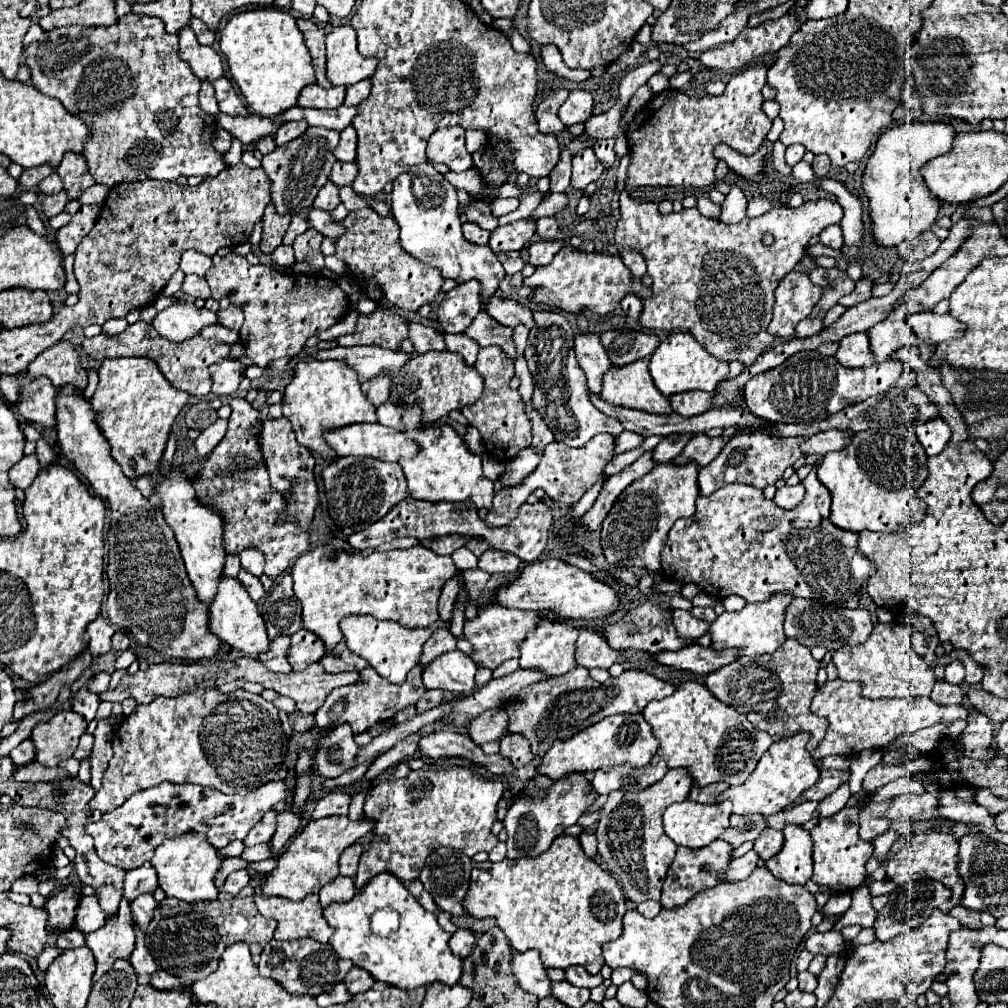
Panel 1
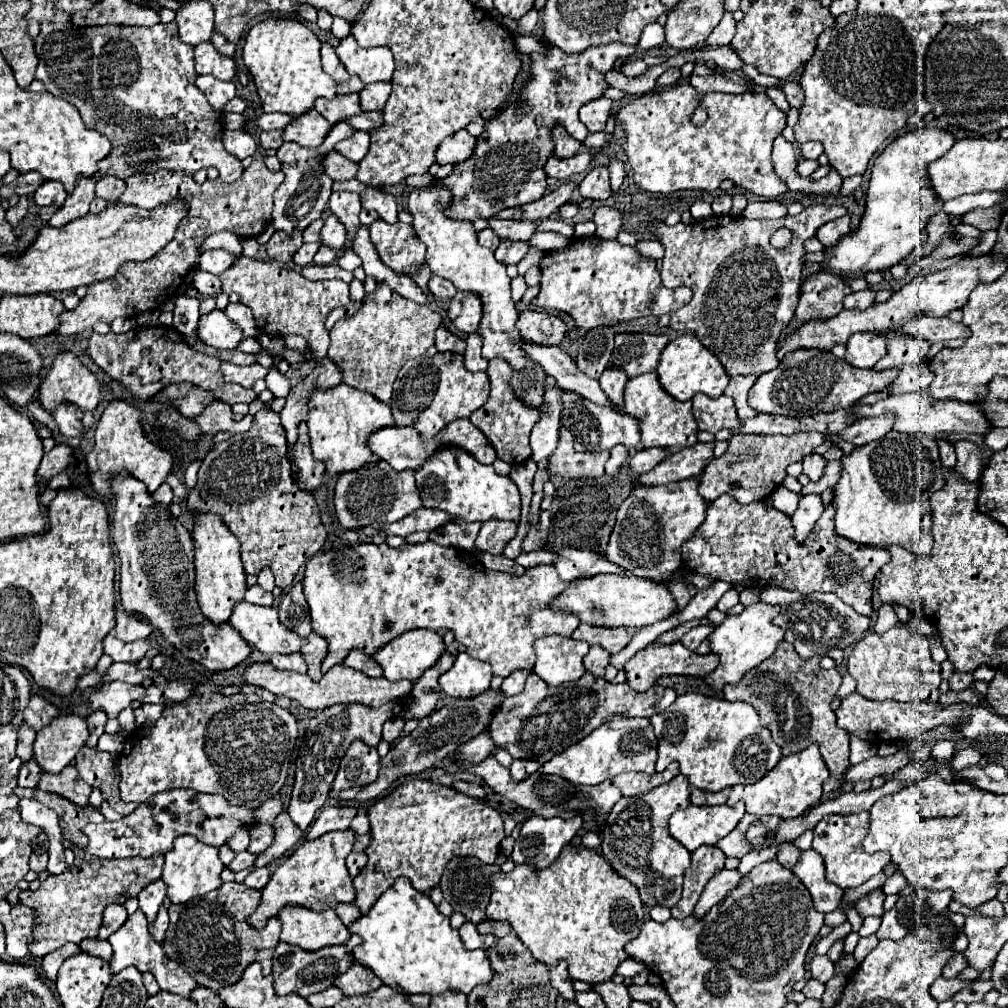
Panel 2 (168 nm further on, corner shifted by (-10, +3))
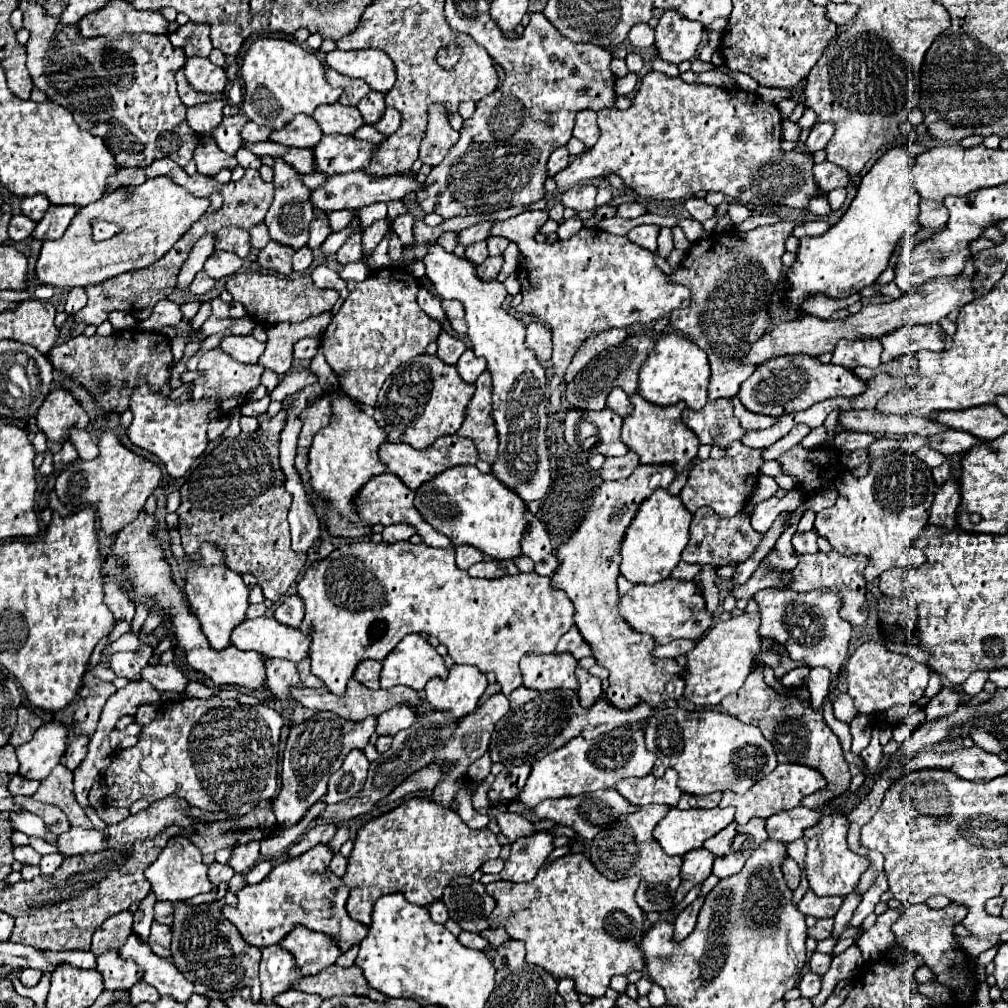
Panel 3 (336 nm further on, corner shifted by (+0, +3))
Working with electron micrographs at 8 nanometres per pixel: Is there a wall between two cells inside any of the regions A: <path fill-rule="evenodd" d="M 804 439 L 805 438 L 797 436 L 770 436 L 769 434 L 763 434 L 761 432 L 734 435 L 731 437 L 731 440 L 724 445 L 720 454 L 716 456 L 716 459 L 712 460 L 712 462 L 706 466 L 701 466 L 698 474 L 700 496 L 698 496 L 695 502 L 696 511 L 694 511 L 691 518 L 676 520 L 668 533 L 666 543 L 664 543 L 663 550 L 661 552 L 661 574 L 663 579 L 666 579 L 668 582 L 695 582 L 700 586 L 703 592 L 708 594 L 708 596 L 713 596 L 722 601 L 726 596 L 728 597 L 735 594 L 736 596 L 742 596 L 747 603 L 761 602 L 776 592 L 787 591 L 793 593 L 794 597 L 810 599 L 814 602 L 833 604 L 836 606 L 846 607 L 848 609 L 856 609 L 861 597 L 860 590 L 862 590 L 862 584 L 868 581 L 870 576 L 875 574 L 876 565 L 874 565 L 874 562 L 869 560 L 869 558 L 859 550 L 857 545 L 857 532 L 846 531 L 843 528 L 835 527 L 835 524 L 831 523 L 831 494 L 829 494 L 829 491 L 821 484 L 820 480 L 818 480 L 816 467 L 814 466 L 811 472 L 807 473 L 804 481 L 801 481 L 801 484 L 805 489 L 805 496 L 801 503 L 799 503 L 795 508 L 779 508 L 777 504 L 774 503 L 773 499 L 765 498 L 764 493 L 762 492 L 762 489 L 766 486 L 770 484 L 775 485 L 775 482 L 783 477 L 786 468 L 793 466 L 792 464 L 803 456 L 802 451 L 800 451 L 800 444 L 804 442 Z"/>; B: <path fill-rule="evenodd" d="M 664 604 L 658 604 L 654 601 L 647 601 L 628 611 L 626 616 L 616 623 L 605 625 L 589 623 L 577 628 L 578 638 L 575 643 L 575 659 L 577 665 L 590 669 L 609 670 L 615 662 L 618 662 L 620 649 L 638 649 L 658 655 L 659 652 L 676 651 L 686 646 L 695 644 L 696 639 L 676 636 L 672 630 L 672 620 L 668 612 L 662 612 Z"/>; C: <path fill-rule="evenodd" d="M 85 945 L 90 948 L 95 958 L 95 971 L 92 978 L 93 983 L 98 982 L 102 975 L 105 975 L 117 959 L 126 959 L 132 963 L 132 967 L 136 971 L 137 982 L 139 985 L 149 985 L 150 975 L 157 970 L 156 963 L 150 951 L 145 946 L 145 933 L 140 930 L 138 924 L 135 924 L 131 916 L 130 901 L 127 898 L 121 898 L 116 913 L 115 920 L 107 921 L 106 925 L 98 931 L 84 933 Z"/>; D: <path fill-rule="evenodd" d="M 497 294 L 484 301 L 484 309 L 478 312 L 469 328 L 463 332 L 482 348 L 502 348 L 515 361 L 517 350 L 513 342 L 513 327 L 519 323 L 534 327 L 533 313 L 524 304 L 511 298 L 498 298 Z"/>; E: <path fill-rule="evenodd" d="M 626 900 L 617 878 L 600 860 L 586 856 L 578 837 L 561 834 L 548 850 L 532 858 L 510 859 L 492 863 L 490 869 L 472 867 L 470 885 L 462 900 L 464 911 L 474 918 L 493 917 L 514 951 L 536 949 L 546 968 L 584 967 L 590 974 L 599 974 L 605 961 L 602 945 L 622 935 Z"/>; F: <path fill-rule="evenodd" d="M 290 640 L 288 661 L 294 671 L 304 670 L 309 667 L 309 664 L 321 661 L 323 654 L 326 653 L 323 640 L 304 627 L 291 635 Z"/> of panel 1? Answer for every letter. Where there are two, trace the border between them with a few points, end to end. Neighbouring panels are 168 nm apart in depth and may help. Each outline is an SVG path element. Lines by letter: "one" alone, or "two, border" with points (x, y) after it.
A: two, border (761, 489), (754, 485), (730, 482), (712, 493), (700, 495)
B: two, border (599, 626), (598, 629), (604, 639), (618, 651)
C: two, border (134, 922), (132, 924), (134, 945), (129, 953), (129, 959)
D: two, border (484, 308), (499, 323), (512, 328)
E: one
F: one

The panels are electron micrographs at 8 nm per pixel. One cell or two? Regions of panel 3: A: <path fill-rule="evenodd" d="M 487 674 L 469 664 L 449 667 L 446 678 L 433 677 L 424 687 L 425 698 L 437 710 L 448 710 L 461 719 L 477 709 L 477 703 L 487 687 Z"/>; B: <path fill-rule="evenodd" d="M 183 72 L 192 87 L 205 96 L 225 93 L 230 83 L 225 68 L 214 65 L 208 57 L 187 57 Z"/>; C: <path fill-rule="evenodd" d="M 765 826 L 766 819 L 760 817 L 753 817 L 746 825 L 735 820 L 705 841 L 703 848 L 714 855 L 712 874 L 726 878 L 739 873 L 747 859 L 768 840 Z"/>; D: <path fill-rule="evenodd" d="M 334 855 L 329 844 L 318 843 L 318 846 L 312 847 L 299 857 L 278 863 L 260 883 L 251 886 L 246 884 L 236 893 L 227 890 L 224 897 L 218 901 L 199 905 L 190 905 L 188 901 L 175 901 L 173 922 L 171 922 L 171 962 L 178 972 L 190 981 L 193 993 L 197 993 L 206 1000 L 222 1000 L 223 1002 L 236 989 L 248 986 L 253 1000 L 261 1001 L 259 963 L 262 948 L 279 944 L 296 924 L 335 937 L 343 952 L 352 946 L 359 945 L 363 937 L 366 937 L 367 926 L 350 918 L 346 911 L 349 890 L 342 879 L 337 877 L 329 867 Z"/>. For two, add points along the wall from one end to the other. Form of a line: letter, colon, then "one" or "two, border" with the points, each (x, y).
A: one
B: one
C: one
D: two, border (235, 893), (236, 903), (233, 906), (226, 906), (222, 913), (244, 940), (261, 948)

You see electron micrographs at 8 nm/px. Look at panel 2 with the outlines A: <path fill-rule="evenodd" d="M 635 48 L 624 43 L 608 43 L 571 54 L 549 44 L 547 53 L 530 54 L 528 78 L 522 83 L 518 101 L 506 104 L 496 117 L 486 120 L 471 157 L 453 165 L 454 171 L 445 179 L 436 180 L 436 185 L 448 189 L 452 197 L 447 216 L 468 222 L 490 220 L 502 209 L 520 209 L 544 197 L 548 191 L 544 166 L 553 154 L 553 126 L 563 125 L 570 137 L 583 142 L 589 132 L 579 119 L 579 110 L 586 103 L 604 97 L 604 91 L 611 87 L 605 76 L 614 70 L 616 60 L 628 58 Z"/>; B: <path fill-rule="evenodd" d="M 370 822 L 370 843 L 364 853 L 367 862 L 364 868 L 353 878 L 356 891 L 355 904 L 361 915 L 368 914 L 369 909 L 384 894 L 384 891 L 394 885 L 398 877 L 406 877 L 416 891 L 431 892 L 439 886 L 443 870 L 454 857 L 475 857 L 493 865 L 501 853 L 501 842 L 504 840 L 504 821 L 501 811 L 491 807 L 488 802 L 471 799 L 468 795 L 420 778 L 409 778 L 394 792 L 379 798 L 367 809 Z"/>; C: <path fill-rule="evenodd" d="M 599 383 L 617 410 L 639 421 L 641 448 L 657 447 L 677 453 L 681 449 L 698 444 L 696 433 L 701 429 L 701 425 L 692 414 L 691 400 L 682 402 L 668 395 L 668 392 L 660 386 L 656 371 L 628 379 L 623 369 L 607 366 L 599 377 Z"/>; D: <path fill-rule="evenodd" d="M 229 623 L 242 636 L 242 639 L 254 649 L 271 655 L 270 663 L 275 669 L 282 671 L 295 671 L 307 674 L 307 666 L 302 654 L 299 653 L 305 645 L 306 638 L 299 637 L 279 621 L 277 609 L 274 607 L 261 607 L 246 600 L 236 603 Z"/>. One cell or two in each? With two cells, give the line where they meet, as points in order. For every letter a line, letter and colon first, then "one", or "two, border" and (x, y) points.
A: one
B: one
C: two, border (629, 380), (624, 385), (623, 410)
D: two, border (298, 652), (292, 654), (274, 653), (271, 656)

